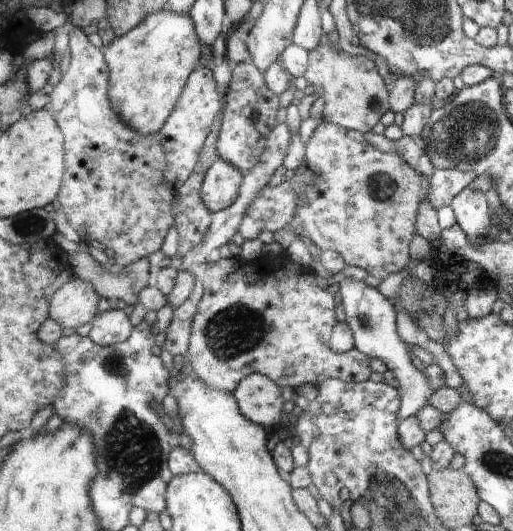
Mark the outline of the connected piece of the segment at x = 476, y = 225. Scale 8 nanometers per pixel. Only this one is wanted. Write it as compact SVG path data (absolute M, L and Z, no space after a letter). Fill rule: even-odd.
M469 184L451 200L449 206L455 214L455 224L459 224L459 228L467 236L467 242L481 242L489 234L491 210L487 208L483 192L475 190Z

